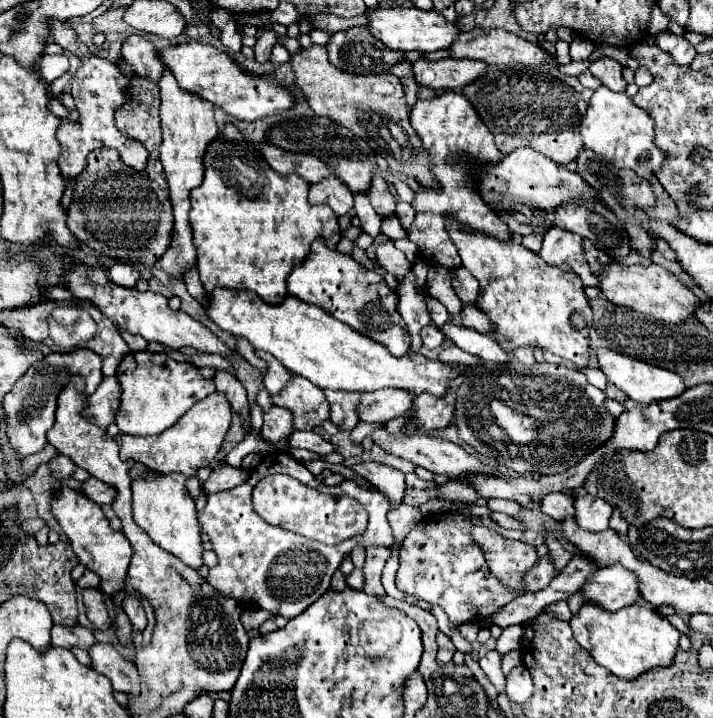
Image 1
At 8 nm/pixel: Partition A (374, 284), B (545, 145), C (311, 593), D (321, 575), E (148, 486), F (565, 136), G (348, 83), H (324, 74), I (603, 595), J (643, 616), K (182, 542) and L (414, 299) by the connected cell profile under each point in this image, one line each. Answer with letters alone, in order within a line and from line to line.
A
B F
C D
E K
G H
I
J
L

